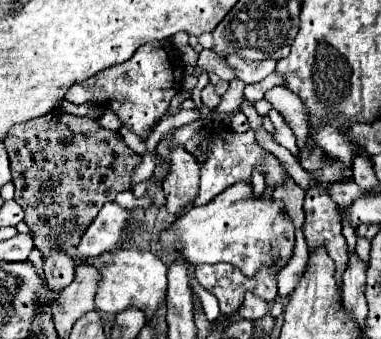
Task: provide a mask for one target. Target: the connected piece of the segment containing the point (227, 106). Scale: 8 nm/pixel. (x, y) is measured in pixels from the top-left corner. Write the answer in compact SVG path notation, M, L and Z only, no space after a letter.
M237 78L231 80L231 82L229 82L229 90L225 92L225 96L221 97L217 112L229 114L229 112L237 110L239 104L245 100L245 96L243 96L243 88L245 88L245 84L243 84L241 80L237 80Z

